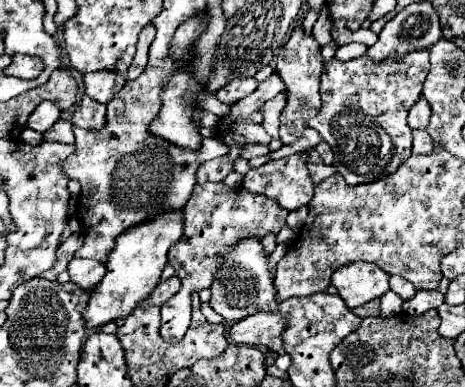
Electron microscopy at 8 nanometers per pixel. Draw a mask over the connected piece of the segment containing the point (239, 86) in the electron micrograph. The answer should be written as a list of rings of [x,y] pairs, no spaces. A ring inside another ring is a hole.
[[[242,78],[242,80],[232,80],[215,95],[224,104],[231,105],[232,102],[238,102],[240,98],[254,92],[256,88],[258,88],[258,82],[254,78]]]

